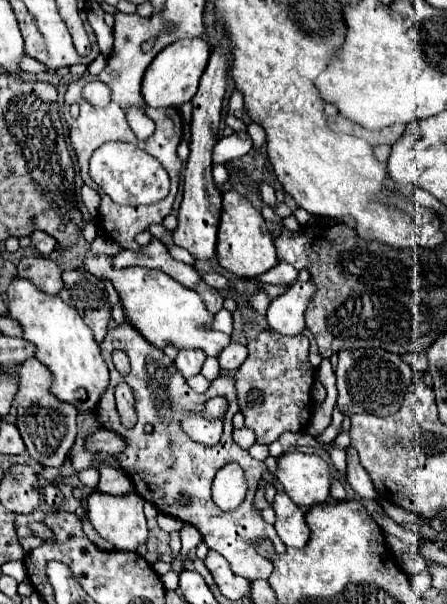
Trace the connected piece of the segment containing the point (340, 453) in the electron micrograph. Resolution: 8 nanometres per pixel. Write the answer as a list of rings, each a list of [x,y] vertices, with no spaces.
[[[331,449],[331,461],[333,461],[335,469],[339,471],[339,475],[345,475],[345,465],[347,465],[345,449]]]

